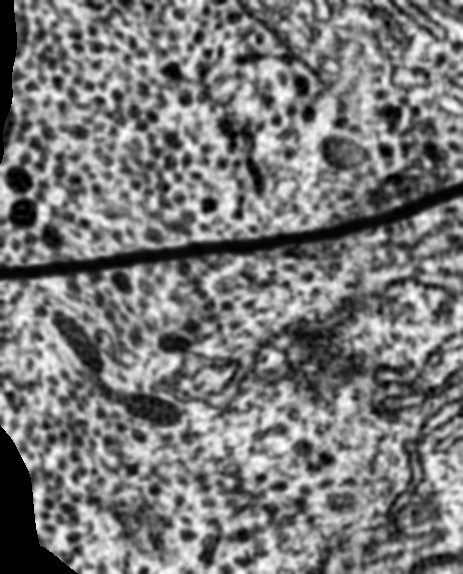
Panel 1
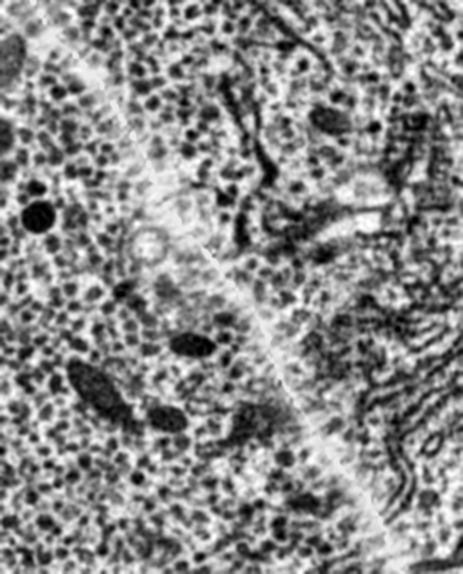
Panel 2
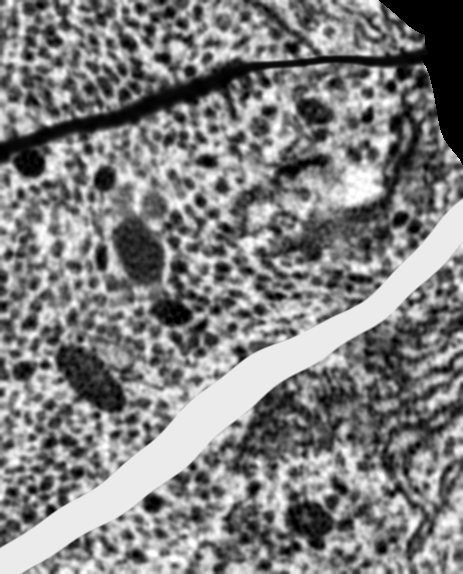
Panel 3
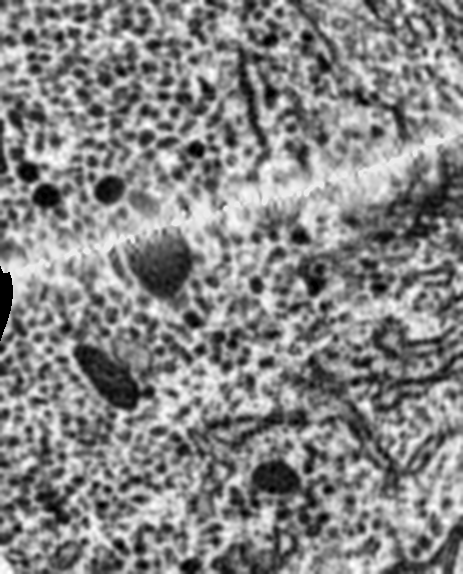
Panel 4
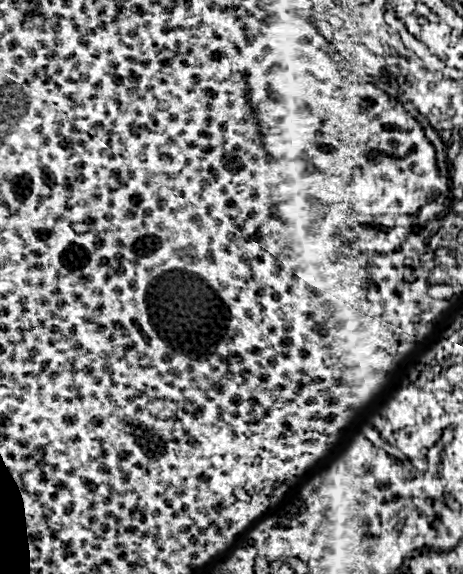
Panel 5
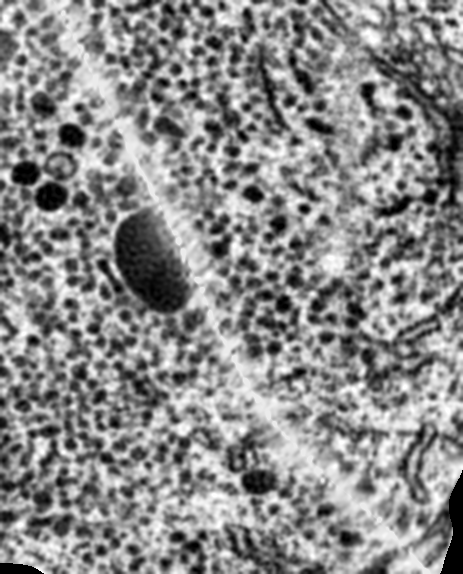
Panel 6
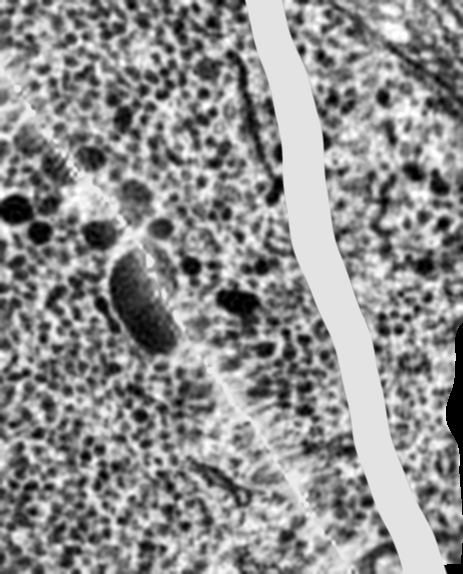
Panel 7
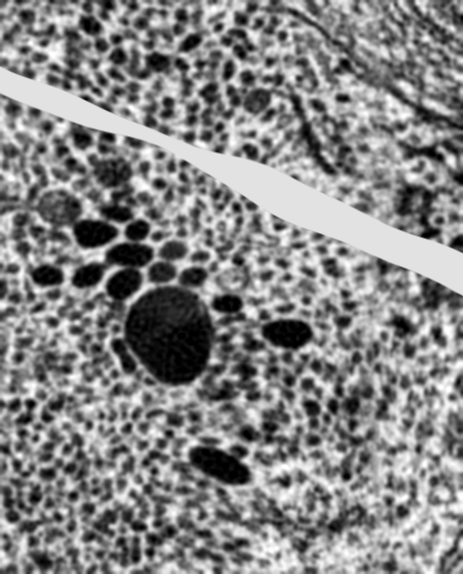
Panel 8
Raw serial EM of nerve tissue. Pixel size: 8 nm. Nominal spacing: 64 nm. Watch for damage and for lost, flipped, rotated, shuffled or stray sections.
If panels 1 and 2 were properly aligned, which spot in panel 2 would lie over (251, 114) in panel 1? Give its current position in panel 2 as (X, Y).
(247, 88)

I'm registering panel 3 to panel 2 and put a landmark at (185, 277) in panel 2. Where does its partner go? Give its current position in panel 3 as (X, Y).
(154, 237)

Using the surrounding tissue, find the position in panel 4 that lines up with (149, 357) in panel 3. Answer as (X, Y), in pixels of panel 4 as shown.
(165, 359)

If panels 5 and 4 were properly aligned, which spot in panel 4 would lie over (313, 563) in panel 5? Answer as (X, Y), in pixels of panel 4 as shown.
(291, 539)

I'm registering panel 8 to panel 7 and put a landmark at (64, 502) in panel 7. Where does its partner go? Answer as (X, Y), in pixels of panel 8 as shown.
(93, 544)

